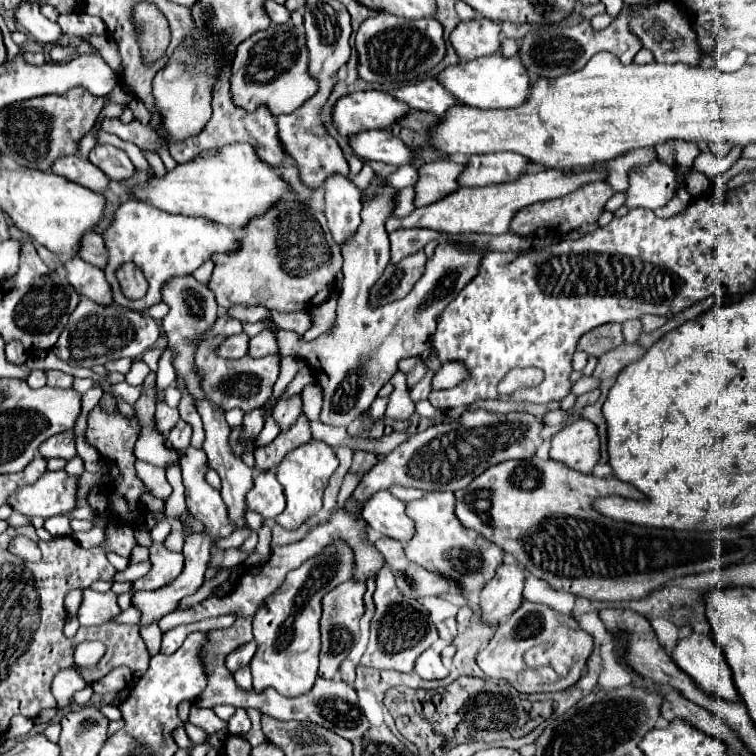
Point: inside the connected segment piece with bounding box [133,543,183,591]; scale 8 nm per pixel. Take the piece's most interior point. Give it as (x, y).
(166, 566)

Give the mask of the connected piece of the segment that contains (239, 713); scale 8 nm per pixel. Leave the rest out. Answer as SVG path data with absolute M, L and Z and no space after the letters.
M237 708L234 715L228 721L228 729L232 735L241 735L248 733L251 729L251 720L244 709Z

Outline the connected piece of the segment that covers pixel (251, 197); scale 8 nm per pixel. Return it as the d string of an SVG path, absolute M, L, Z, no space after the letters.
M235 143L217 149L217 153L203 153L197 161L177 165L177 169L169 171L163 179L153 177L149 183L143 183L141 189L135 189L133 197L149 201L167 213L205 217L241 231L251 219L263 217L273 205L283 201L289 191L289 183L257 155L253 145Z

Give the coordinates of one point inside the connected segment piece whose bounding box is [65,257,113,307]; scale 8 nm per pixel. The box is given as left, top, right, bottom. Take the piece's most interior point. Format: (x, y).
(89, 281)

